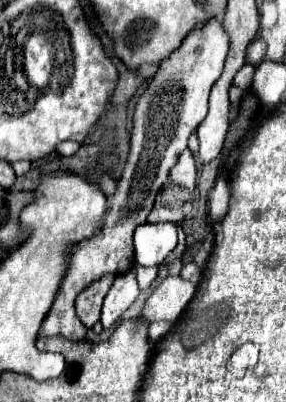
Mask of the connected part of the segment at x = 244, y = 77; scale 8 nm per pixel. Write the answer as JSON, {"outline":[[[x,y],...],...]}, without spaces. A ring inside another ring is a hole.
{"outline":[[[243,65],[243,69],[239,69],[239,73],[235,75],[233,83],[241,89],[247,89],[251,87],[251,81],[253,81],[253,73],[255,73],[255,67],[253,65]]]}

